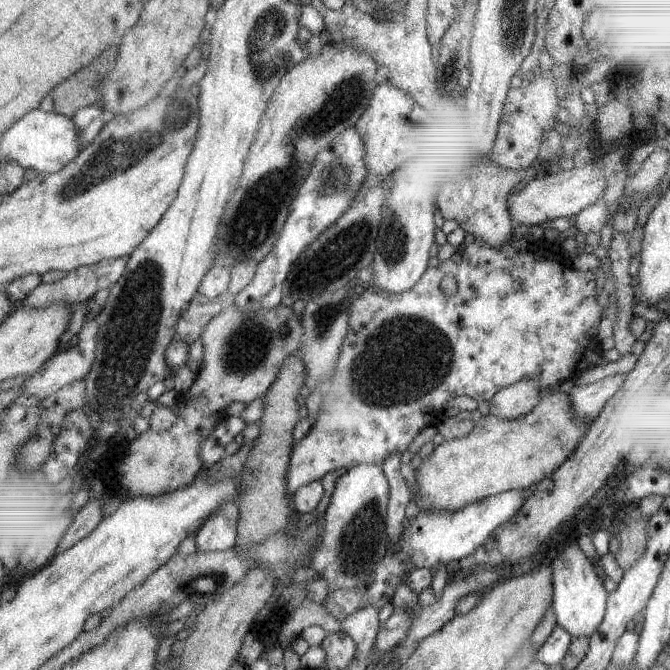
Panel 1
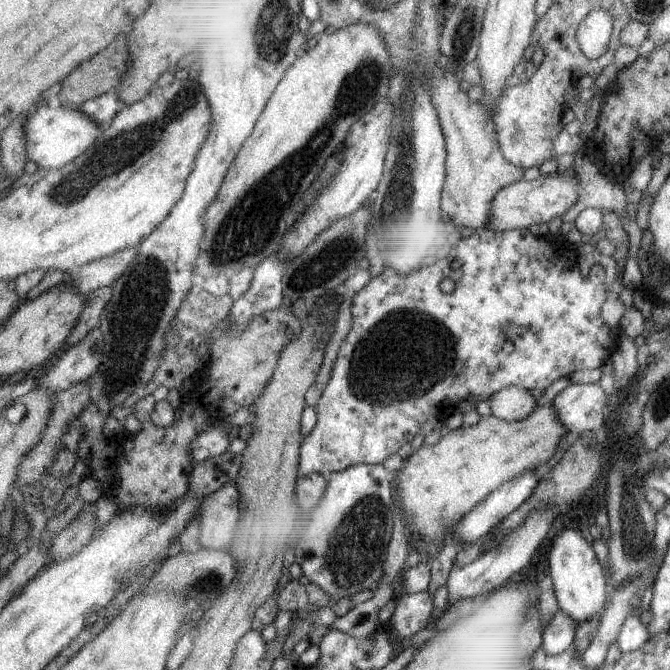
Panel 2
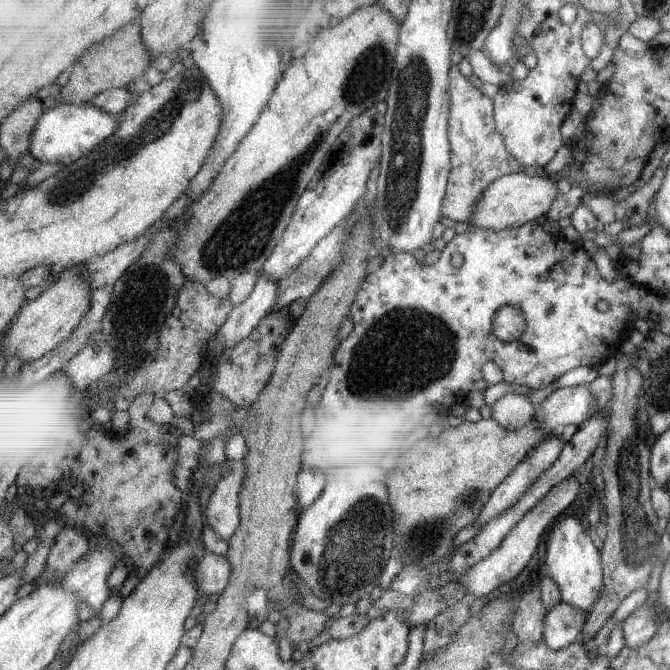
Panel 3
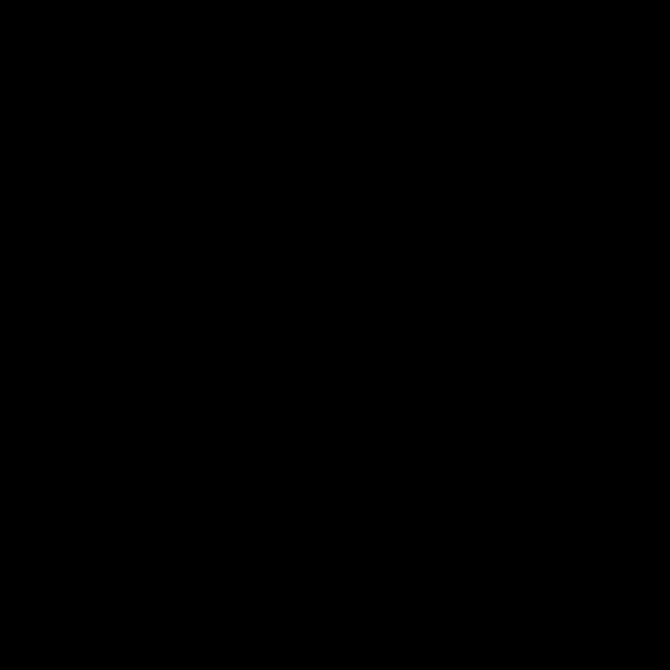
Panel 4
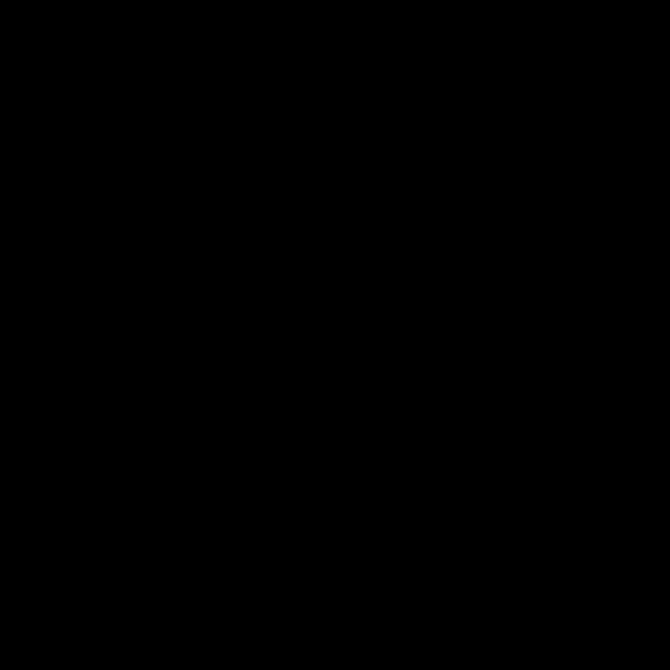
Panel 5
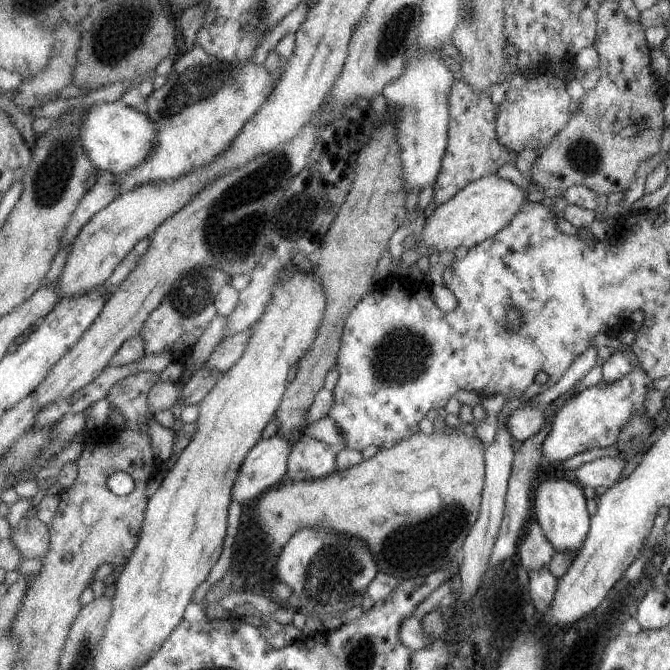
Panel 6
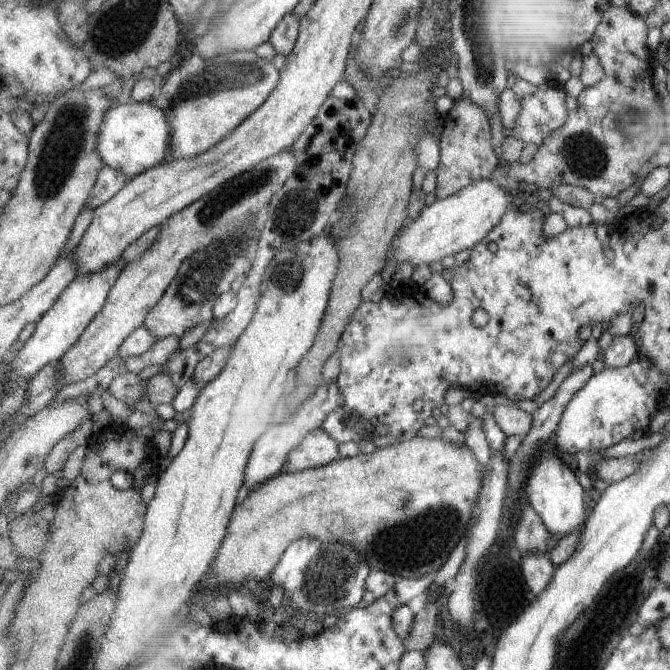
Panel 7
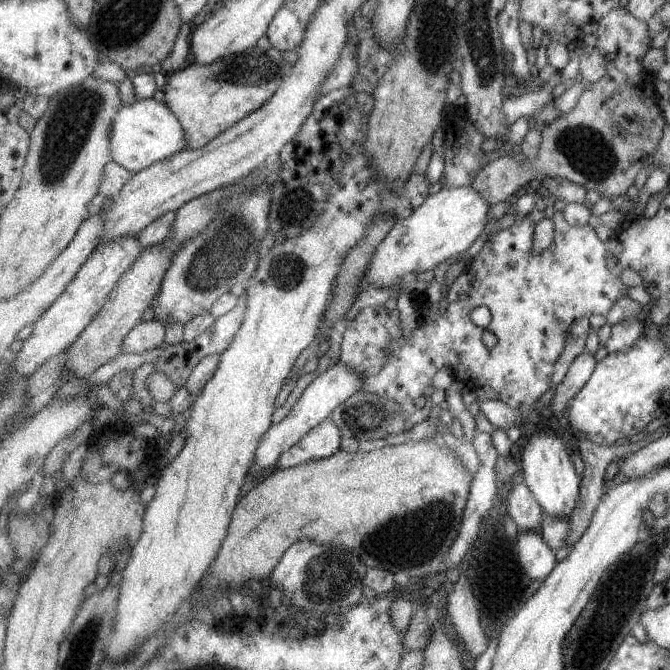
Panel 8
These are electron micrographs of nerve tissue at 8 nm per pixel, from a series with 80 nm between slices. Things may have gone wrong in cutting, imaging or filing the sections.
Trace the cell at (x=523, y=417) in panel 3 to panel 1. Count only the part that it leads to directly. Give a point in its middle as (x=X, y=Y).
(x=521, y=398)

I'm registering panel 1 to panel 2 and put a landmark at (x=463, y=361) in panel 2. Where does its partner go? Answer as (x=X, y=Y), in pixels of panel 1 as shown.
(x=463, y=361)

